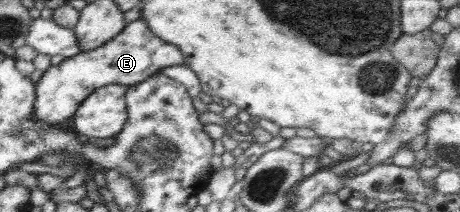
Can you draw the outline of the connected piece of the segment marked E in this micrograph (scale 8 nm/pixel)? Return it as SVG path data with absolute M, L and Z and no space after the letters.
M138 18L127 23L116 37L99 48L80 52L74 57L64 58L58 65L50 66L34 88L36 101L33 120L60 126L60 123L73 117L78 106L94 89L112 84L132 86L160 73L166 66L183 63L183 53L175 45L162 41L147 29L144 20Z

